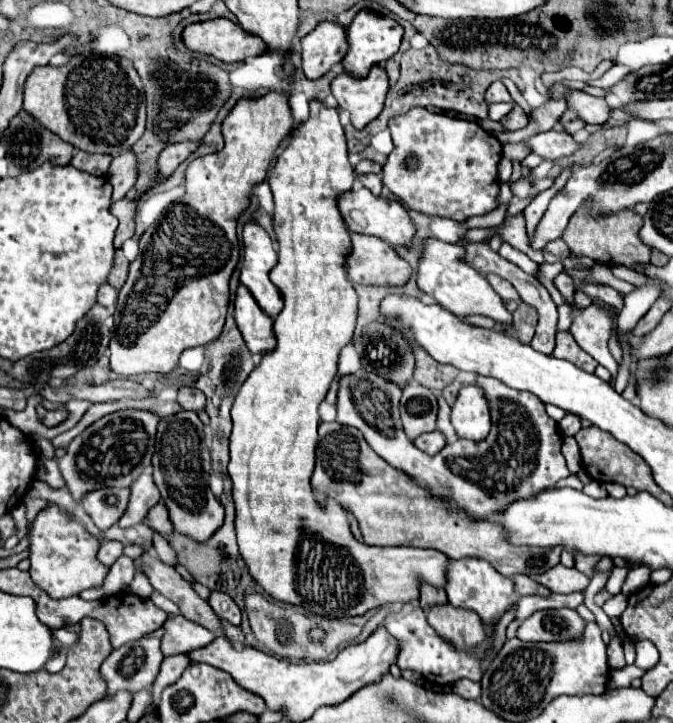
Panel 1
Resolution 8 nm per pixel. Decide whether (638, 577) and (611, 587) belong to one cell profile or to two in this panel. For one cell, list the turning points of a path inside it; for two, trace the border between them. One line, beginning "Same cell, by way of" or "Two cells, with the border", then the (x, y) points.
Two cells, with the border (622, 593), (623, 584), (625, 582), (625, 578), (627, 578), (630, 572), (630, 569), (638, 565)

